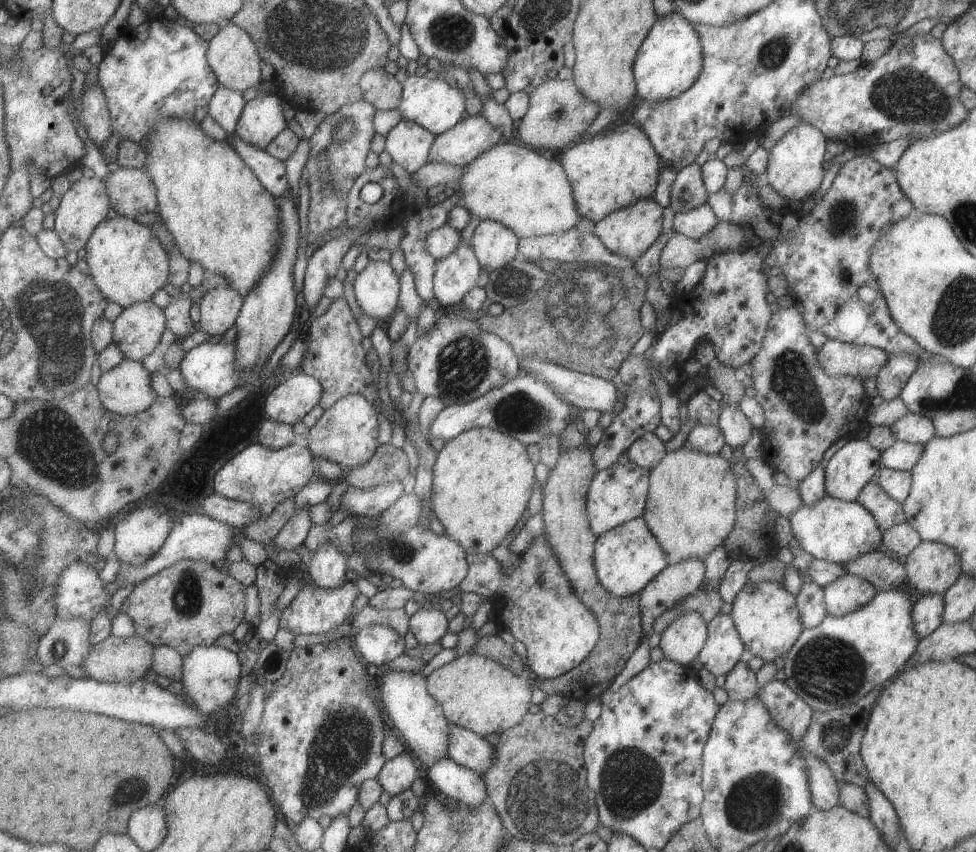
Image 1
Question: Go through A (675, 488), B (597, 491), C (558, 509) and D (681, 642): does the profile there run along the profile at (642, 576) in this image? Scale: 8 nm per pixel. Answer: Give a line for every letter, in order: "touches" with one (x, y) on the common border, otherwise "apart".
A: touches (655, 539)
B: touches (618, 524)
C: touches (597, 577)
D: apart

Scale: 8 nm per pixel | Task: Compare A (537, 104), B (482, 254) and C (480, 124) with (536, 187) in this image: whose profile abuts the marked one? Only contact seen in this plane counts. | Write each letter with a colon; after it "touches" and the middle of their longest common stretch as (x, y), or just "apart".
A: touches (532, 148)
B: touches (501, 223)
C: touches (482, 151)

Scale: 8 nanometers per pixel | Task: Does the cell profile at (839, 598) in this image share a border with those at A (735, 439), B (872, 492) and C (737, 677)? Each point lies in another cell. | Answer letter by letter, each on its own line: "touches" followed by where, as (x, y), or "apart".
A: apart
B: apart
C: apart

